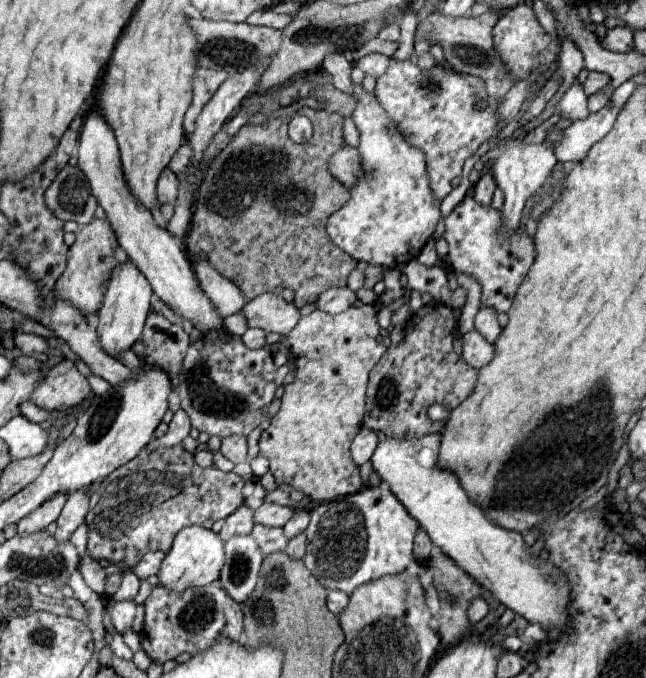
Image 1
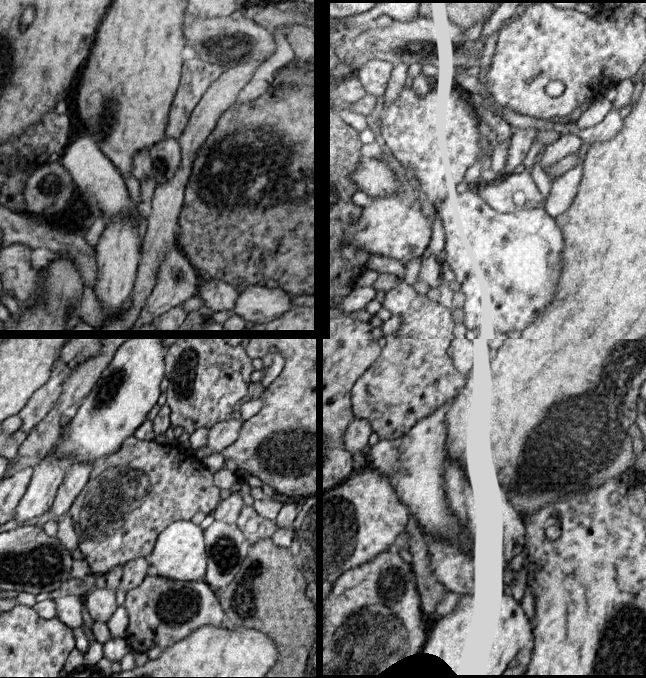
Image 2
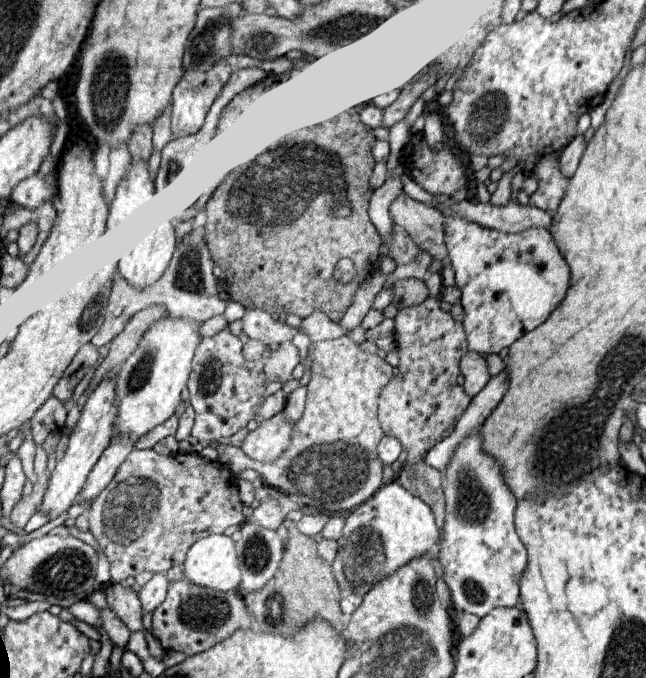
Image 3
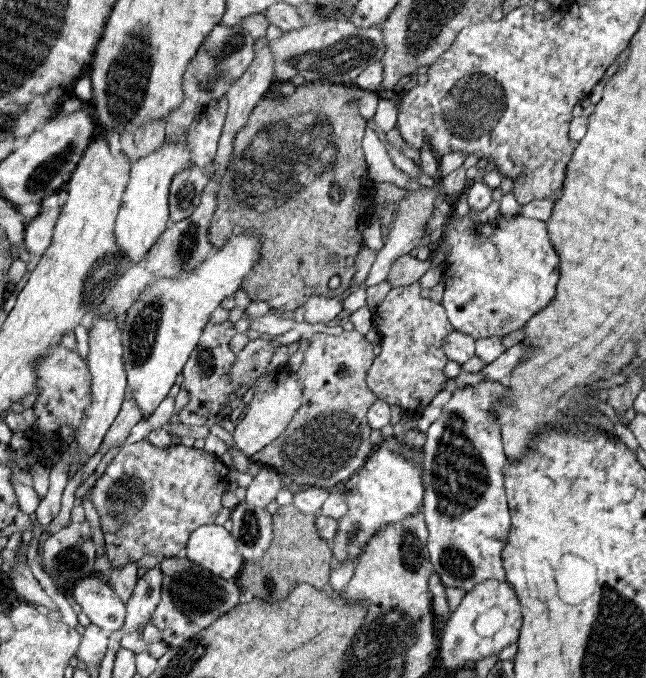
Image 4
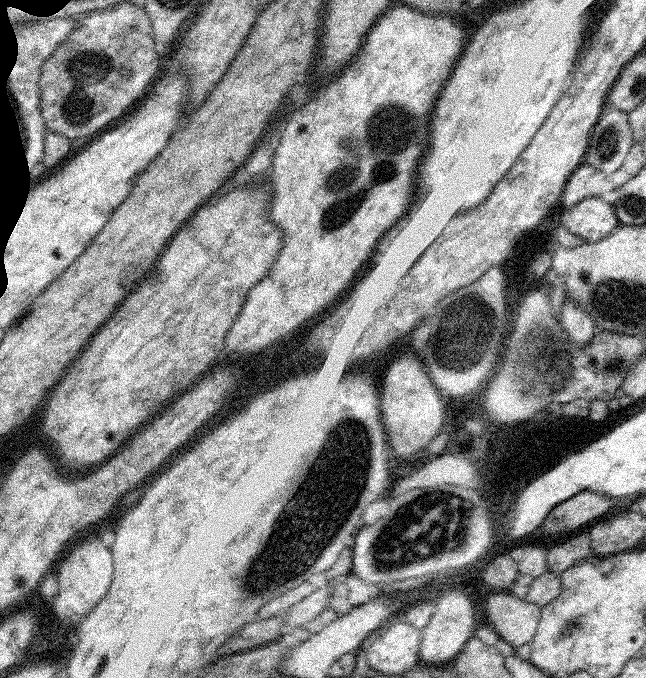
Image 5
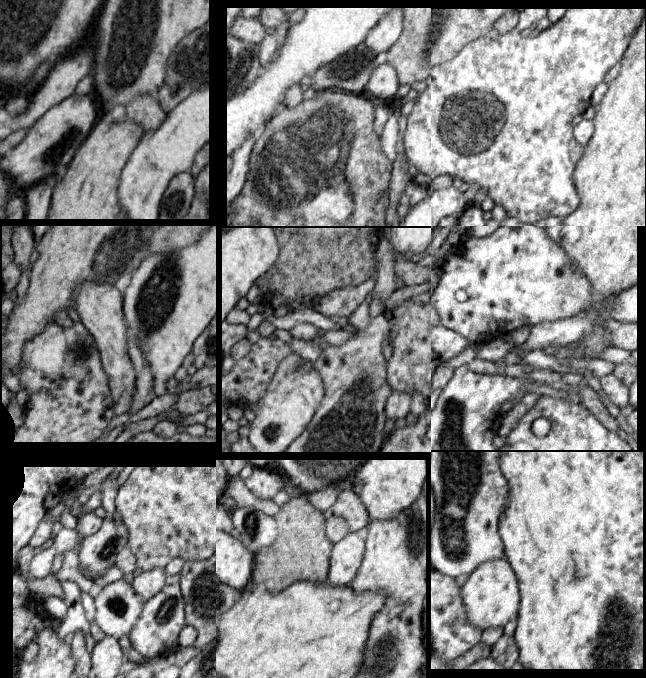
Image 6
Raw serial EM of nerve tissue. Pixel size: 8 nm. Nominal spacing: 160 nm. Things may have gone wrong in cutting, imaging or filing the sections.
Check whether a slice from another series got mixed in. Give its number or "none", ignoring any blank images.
5

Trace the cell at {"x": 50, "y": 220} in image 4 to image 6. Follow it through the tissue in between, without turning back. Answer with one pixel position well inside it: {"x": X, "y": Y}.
{"x": 39, "y": 198}

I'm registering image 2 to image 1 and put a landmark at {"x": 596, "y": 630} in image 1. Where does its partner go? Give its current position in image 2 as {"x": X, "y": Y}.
{"x": 605, "y": 626}

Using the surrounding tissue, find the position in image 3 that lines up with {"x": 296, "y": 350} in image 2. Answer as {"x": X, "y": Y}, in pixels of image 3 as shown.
{"x": 323, "y": 367}

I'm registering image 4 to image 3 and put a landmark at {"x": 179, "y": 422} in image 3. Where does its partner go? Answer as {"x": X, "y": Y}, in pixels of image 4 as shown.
{"x": 171, "y": 412}

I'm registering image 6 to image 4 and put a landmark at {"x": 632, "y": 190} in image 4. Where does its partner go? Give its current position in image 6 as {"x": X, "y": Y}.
{"x": 630, "y": 199}

